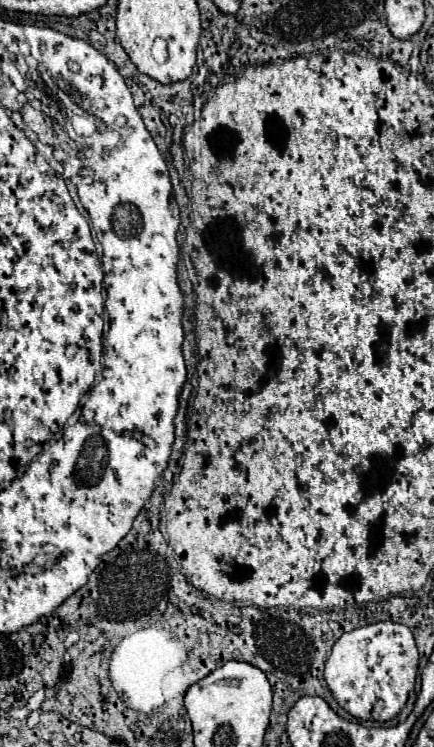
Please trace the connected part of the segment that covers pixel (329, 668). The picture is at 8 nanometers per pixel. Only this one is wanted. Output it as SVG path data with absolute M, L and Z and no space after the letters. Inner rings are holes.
M392 621L344 633L324 665L324 679L336 703L356 719L388 721L406 705L418 675L418 649L412 631Z

